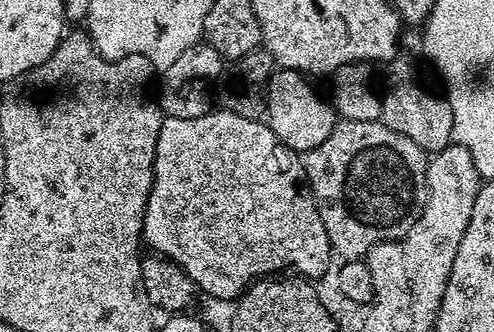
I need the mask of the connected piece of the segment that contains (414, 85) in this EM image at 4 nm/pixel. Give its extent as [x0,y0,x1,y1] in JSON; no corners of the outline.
[381,55,453,155]

